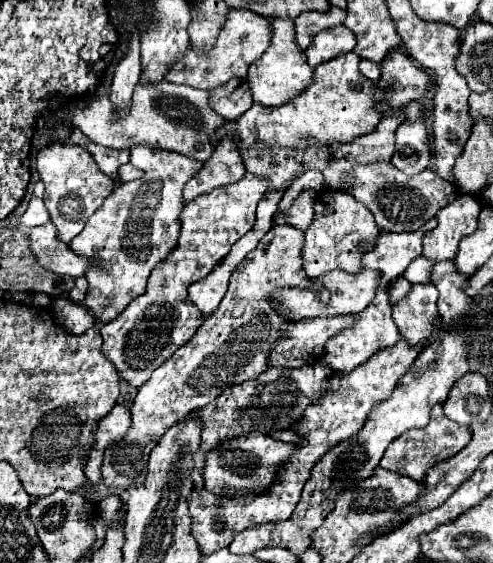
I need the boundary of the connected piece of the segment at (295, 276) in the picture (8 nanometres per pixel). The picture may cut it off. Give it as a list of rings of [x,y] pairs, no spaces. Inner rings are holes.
[[[294,226],[270,228],[258,246],[248,252],[242,264],[232,272],[228,292],[220,306],[210,316],[206,316],[196,334],[186,344],[182,344],[182,348],[178,348],[170,360],[156,368],[146,384],[142,384],[130,410],[134,422],[130,432],[124,436],[124,440],[116,442],[110,450],[104,452],[102,480],[108,488],[122,492],[130,486],[142,484],[148,456],[166,428],[190,412],[214,402],[224,392],[224,388],[254,380],[268,370],[270,348],[274,348],[274,344],[286,336],[286,324],[296,322],[294,318],[278,314],[272,306],[270,296],[278,292],[278,288],[312,288],[320,302],[330,298],[326,288],[318,288],[318,284],[306,276],[302,244],[302,230]]]

